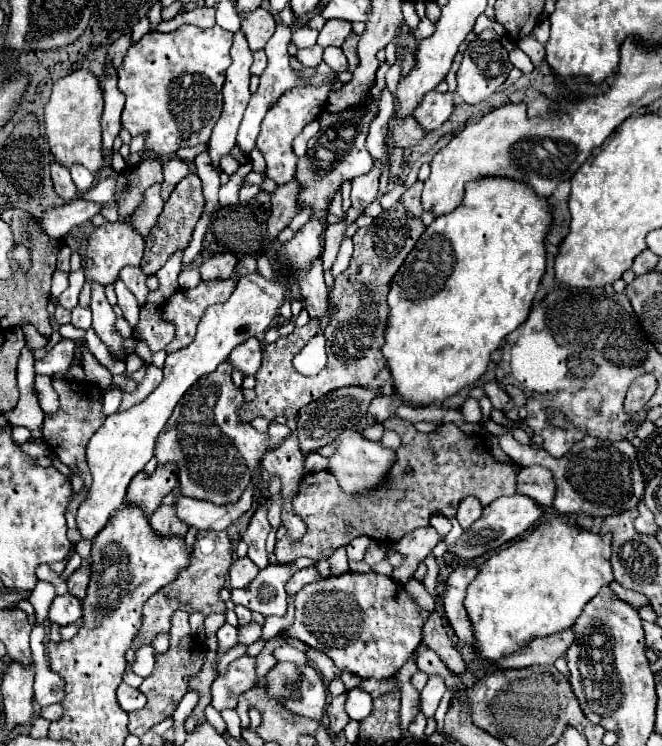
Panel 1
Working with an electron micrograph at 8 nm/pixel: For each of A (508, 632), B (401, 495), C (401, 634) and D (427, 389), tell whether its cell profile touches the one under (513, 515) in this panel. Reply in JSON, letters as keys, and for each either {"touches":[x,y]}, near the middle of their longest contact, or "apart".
{"A":{"touches":[512,541]},"B":{"touches":[499,497]},"C":"apart","D":"apart"}

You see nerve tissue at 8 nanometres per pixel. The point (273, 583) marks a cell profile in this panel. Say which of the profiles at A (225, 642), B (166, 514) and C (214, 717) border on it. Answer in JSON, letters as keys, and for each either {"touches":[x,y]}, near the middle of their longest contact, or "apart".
{"A":"apart","B":"apart","C":"apart"}

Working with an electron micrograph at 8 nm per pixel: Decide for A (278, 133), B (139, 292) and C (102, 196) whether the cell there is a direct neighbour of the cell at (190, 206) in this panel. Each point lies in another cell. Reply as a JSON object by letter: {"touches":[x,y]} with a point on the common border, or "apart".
{"A":"apart","B":{"touches":[143,271]},"C":"apart"}

